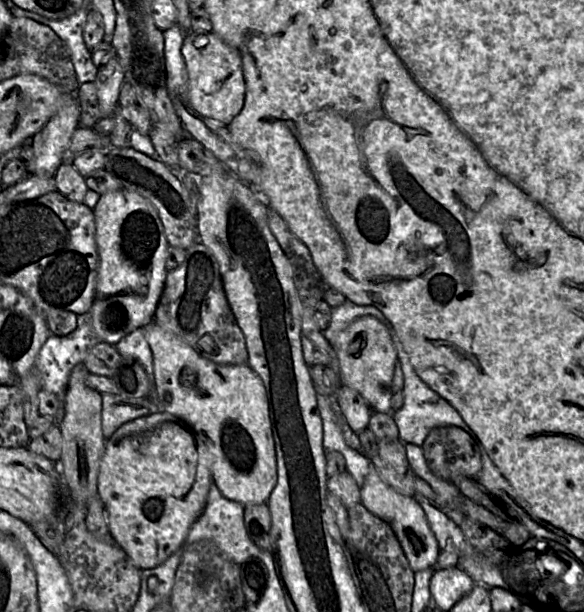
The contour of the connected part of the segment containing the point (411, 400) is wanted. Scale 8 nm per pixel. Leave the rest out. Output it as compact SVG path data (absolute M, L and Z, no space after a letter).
M393 335L392 339L404 374L404 387L402 390L404 394L404 404L401 409L392 413L399 431L399 440L404 444L409 443L422 447L428 433L434 427L456 426L466 431L476 442L479 441L481 444L475 432L466 424L459 412L447 400L429 388L416 374L400 340L395 335Z

